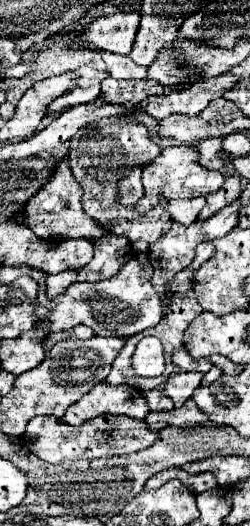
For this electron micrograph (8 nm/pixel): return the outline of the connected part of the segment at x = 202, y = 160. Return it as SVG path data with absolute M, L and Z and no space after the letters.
M213 138L213 140L197 140L193 146L199 154L199 164L209 168L209 170L219 170L223 168L227 162L229 162L229 154L225 154L225 158L219 158L217 152L221 150L221 142L219 138Z

